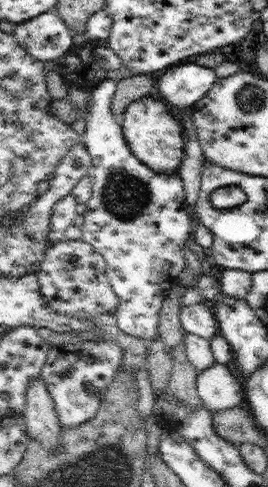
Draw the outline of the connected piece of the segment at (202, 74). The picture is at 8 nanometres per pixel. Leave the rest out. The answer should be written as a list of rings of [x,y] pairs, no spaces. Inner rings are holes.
[[[190,60],[173,65],[156,81],[156,95],[160,93],[169,106],[194,107],[204,97],[219,77],[209,67]]]

